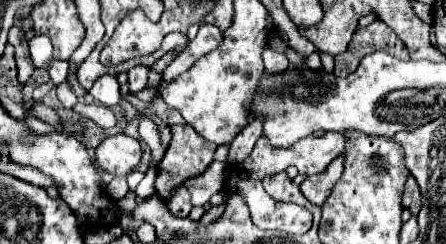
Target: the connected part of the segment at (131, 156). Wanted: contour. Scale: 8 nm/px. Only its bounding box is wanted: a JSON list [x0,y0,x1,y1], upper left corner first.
[96,134,142,200]

